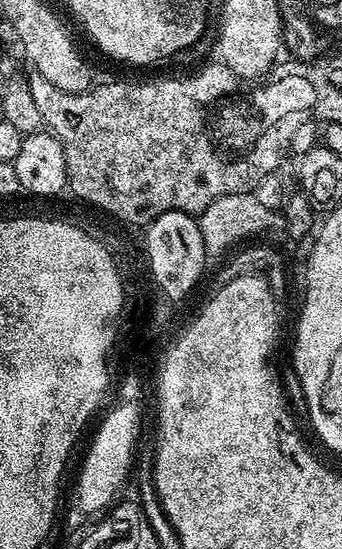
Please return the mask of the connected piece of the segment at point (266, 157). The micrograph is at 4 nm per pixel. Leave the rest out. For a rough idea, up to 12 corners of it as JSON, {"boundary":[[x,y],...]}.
{"boundary":[[229,65],[26,80],[71,196],[198,215],[279,170],[318,100]]}

